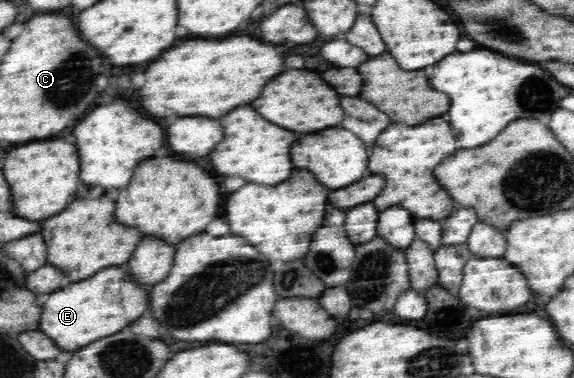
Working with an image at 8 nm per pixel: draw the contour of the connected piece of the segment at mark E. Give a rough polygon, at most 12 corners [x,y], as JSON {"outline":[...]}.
{"outline":[[124,265],[52,292],[37,331],[75,352],[148,309]]}

